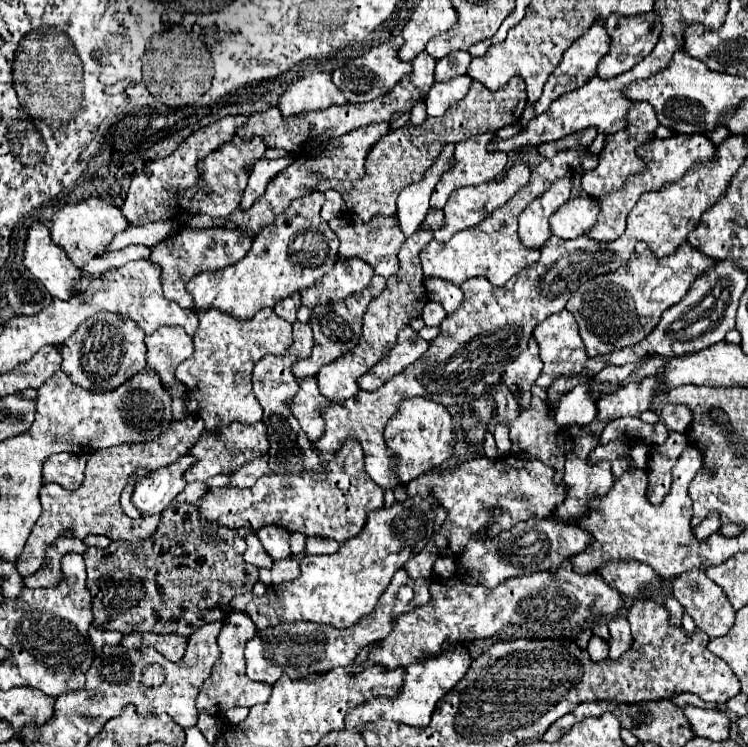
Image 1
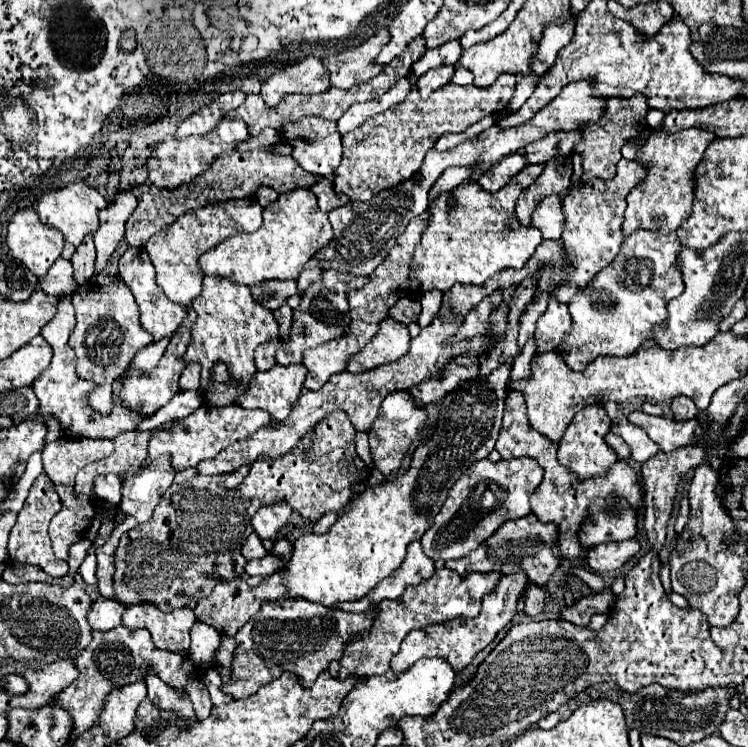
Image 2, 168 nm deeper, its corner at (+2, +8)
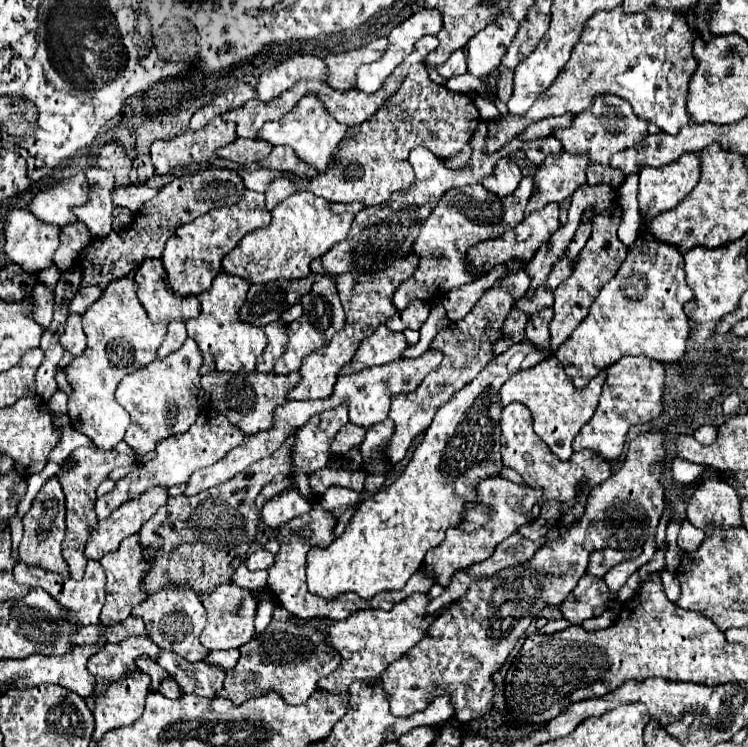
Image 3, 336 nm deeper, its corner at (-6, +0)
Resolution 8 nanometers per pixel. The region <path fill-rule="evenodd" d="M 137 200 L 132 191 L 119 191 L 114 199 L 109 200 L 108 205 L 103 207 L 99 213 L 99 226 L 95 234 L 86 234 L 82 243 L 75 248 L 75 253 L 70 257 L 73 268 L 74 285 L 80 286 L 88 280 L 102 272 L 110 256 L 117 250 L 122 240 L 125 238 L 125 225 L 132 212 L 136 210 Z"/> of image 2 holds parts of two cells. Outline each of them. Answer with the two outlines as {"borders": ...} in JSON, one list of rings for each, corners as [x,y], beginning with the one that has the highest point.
{"borders":[[[[119,191],[114,199],[99,213],[99,226],[94,234],[97,252],[93,275],[102,272],[110,256],[125,238],[125,225],[132,212],[136,210],[137,200],[132,191]]],[[[86,234],[82,243],[75,248],[75,253],[69,260],[72,263],[74,285],[84,285],[93,277],[96,256],[94,234]]]]}

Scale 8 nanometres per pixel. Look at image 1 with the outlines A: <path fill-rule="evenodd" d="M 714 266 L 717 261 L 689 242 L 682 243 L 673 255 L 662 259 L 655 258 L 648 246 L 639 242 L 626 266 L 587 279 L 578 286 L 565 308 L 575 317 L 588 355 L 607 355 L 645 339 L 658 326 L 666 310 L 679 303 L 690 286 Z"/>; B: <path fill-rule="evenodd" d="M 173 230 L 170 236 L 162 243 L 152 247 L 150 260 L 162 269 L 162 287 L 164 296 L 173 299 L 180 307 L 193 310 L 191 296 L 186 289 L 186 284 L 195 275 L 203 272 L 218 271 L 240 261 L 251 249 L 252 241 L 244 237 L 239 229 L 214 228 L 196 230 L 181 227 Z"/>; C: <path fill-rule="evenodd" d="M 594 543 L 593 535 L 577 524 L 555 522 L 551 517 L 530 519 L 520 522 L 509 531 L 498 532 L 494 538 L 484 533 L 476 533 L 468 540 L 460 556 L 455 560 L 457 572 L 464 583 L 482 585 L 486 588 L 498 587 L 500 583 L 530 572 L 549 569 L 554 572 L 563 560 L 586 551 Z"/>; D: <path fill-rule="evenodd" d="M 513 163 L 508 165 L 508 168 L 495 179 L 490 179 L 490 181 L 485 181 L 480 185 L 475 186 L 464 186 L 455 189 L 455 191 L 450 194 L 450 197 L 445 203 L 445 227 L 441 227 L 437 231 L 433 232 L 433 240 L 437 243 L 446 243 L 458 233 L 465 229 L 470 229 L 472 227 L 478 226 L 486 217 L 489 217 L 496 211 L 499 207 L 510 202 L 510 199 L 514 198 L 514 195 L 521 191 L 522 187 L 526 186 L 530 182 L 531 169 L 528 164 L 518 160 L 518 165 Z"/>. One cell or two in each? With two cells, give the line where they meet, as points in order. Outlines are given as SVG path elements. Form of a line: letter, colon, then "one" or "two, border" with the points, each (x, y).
A: one
B: one
C: one
D: one

